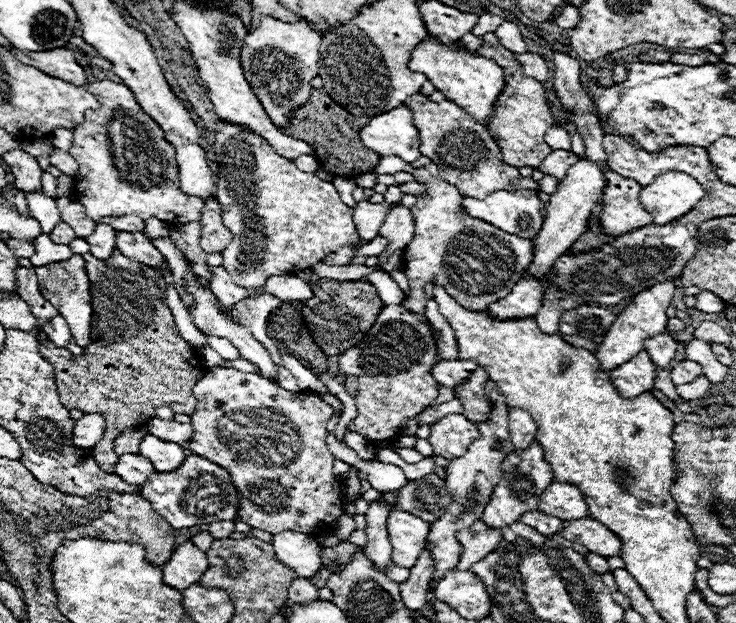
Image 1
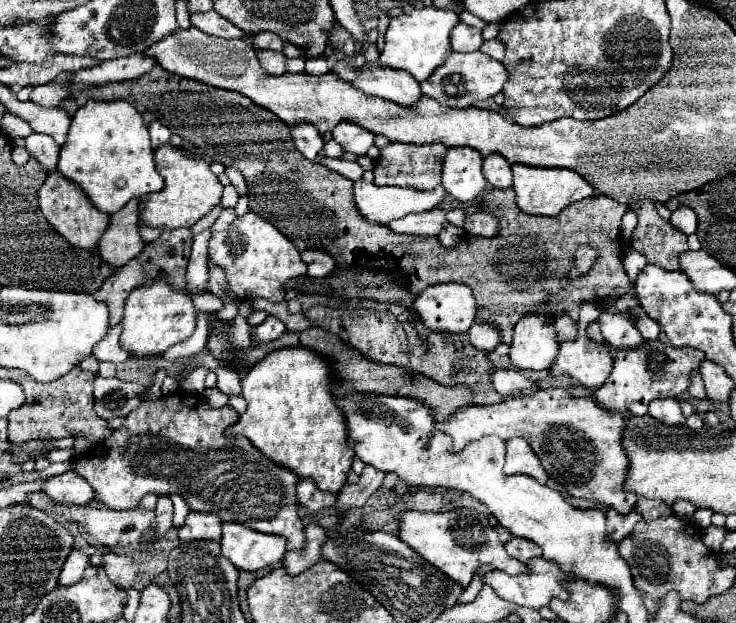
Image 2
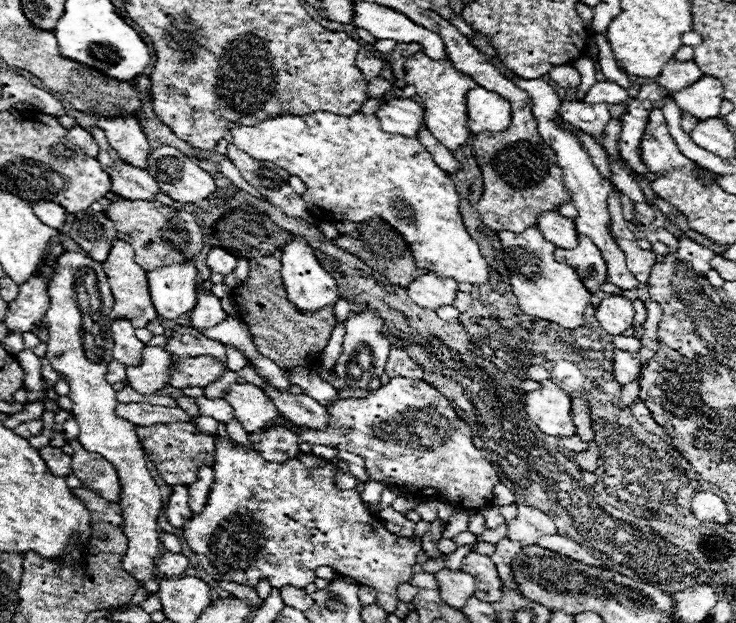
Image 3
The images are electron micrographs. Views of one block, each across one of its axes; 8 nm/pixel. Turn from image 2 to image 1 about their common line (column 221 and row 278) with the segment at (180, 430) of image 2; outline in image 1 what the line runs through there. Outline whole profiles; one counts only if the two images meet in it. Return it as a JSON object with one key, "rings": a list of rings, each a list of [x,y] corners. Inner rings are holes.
{"rings":[[[382,156],[372,172],[396,174],[402,170],[412,172],[414,178],[424,182],[428,188],[428,196],[420,196],[410,208],[414,216],[414,238],[404,248],[404,268],[410,282],[410,296],[402,300],[402,308],[414,314],[424,314],[426,284],[446,288],[458,304],[474,312],[484,312],[490,302],[508,296],[532,260],[532,240],[518,238],[494,228],[492,224],[466,216],[462,210],[462,194],[456,186],[438,176],[436,164],[412,168],[398,156]]]}

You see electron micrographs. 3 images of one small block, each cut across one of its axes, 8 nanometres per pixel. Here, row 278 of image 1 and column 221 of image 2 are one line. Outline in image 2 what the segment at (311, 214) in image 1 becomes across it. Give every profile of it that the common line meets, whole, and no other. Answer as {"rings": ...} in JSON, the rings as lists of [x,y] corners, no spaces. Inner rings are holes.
{"rings":[[[246,212],[242,218],[236,218],[230,228],[212,234],[208,258],[226,272],[228,286],[232,292],[238,294],[240,300],[250,300],[252,296],[258,296],[280,302],[284,298],[284,282],[306,274],[306,264],[302,262],[296,246],[270,222],[256,216],[254,212]]]}

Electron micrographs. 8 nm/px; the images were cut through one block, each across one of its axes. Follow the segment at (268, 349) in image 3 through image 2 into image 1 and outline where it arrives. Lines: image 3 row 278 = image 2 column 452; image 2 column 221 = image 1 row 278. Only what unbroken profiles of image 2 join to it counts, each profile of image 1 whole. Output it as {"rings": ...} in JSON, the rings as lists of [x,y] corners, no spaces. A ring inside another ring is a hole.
{"rings":[[[114,250],[108,260],[94,260],[90,254],[84,254],[84,260],[92,304],[118,304],[118,308],[122,308],[118,320],[114,320],[114,332],[110,332],[110,336],[92,336],[82,356],[74,356],[68,349],[54,346],[50,340],[40,342],[40,352],[54,364],[62,404],[68,410],[76,408],[84,414],[96,412],[104,416],[104,438],[90,452],[104,472],[114,472],[118,460],[114,440],[126,428],[144,426],[160,406],[192,414],[196,408],[192,386],[208,369],[195,348],[180,338],[174,316],[164,302],[166,282],[156,268],[134,262],[118,250]]]}

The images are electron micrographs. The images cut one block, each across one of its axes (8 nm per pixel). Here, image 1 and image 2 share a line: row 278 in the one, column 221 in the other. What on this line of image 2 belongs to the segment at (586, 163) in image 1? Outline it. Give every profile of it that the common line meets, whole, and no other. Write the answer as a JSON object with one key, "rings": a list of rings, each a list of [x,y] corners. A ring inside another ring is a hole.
{"rings":[[[190,512],[186,516],[186,522],[178,528],[180,542],[192,542],[192,540],[220,540],[220,524],[222,520],[218,514],[198,514]]]}

